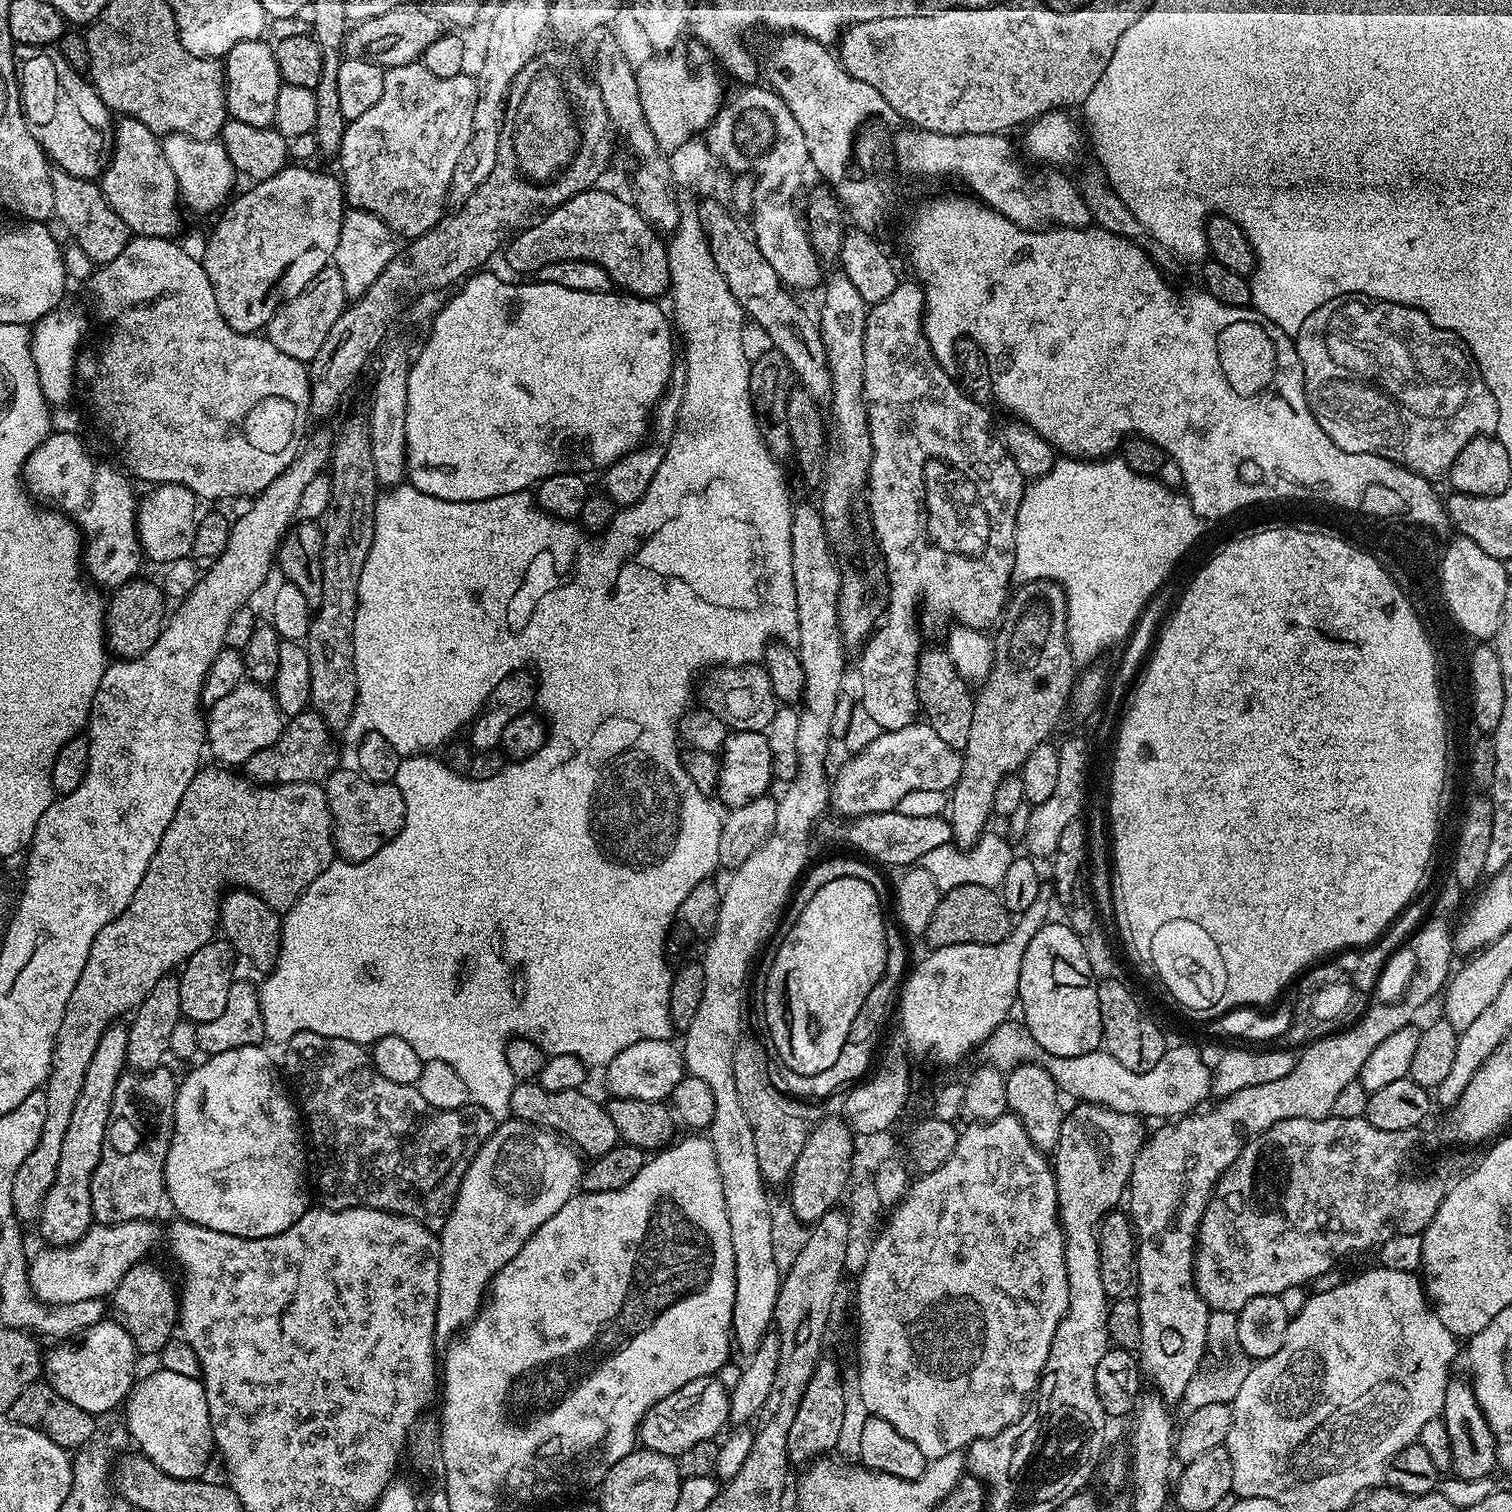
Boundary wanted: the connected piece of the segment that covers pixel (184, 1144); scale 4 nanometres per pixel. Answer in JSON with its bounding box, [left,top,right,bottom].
[164,1044,310,1240]

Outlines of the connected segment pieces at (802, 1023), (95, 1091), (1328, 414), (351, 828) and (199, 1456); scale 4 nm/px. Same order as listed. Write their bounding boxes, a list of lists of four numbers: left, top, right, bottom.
[[764,878,887,1074],[40,1024,128,1246],[1294,294,1498,482],[323,771,406,864],[124,1369,215,1480]]

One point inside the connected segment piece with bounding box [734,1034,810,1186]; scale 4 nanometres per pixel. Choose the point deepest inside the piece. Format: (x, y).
(779, 1132)

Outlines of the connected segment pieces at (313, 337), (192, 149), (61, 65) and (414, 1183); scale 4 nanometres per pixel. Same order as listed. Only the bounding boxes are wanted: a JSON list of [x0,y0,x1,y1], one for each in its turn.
[[266,266,350,362],[161,134,238,212],[12,44,114,181],[284,1032,494,1226]]

